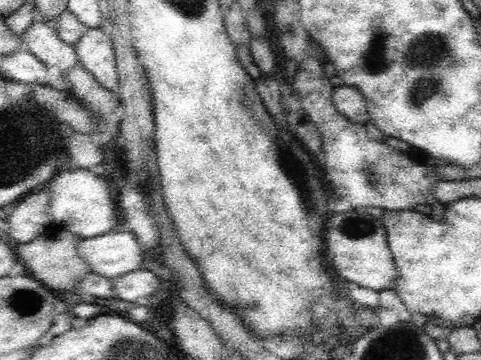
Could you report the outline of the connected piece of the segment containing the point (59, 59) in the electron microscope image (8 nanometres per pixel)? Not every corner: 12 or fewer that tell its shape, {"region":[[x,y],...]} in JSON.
{"region":[[37,20],[23,32],[27,52],[65,72],[79,64],[61,40],[57,20]]}

